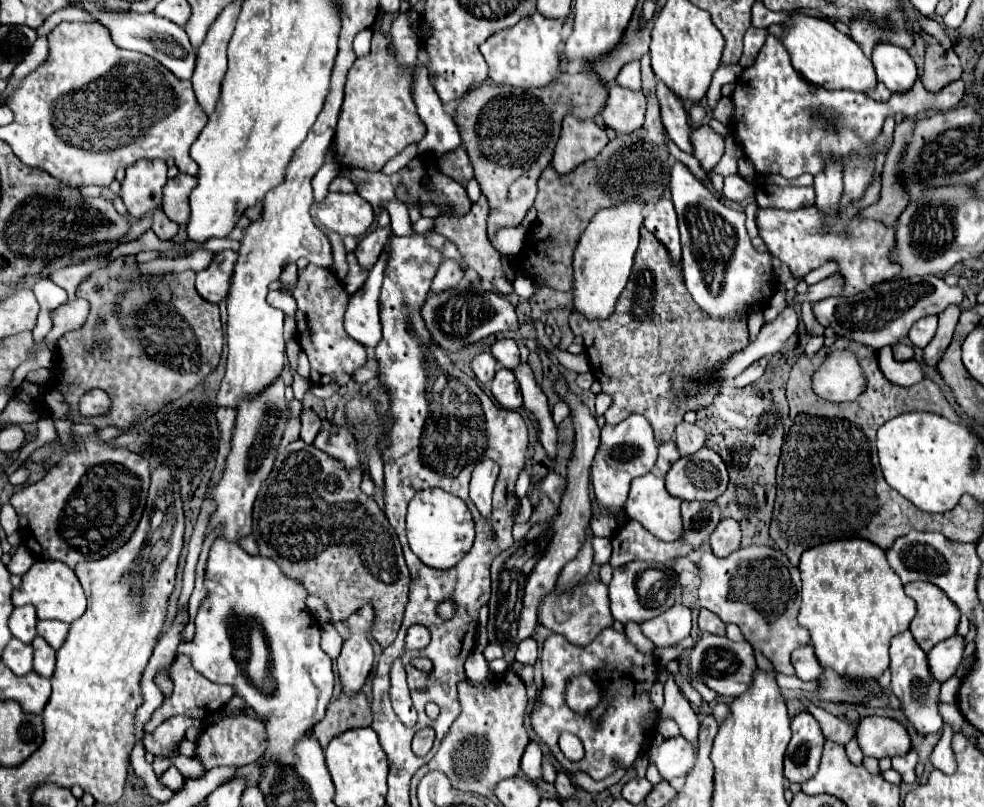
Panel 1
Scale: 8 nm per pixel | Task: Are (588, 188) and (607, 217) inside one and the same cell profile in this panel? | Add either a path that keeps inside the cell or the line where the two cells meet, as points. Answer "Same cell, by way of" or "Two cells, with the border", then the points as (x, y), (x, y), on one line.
Two cells, with the border (584, 232), (592, 218), (602, 208), (609, 208), (610, 206), (621, 204), (621, 201), (629, 200)

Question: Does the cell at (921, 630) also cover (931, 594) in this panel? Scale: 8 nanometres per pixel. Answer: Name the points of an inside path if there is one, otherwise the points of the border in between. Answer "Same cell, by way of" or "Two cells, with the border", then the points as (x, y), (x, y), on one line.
Same cell, by way of (931, 612)

